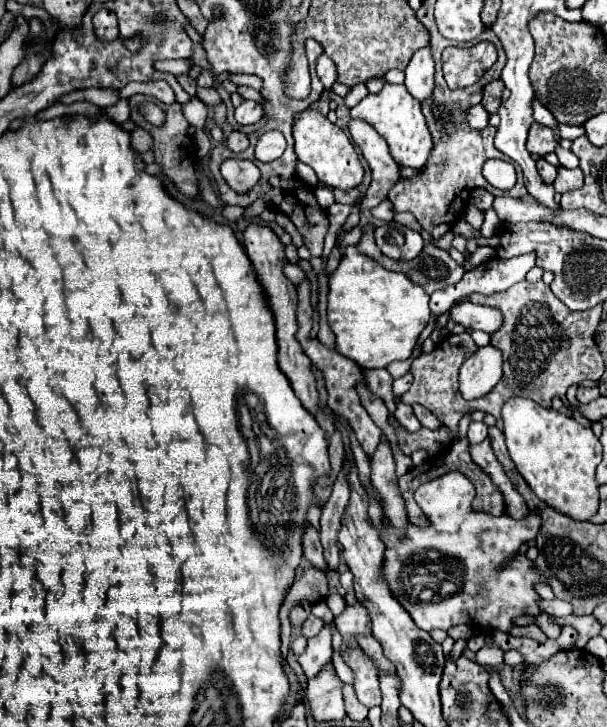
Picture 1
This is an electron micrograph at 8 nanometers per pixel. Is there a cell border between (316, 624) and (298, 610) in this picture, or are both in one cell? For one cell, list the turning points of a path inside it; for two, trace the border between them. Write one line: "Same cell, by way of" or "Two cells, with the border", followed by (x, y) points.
Two cells, with the border (299, 630), (302, 626), (302, 623), (304, 623), (304, 621), (311, 614)

